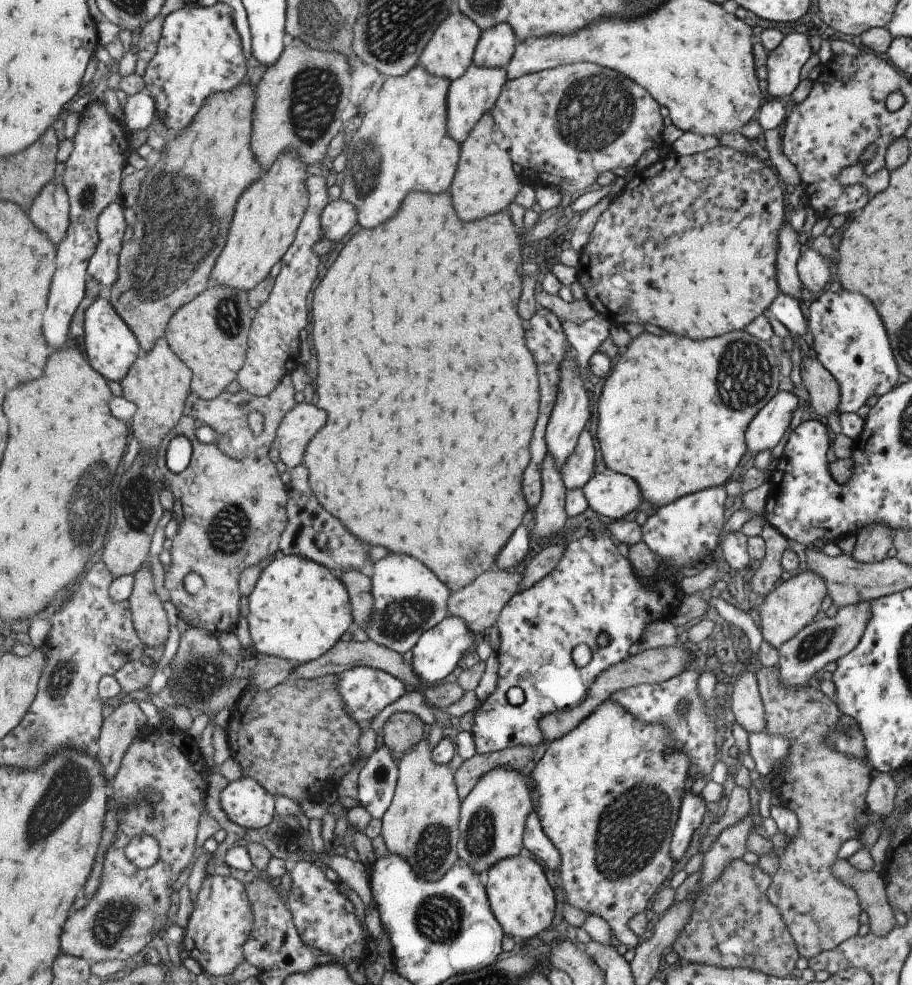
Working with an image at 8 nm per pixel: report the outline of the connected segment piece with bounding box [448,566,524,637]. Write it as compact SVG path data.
M521 566L511 570L491 568L482 572L475 580L459 590L452 591L448 598L448 616L453 615L465 621L468 629L483 637L490 626L496 624L501 609L513 595L518 593L522 582Z

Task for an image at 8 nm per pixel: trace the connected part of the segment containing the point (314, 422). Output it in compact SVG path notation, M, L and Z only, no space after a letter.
M298 404L280 424L277 435L281 461L288 470L304 462L307 444L327 424L327 412L313 404Z

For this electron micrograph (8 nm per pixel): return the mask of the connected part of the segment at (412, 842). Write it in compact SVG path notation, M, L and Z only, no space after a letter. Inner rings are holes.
M425 739L417 741L398 760L398 777L393 798L383 813L380 836L389 853L402 856L421 876L428 881L437 880L457 860L456 842L458 839L458 810L460 800L455 793L454 773L447 765L436 763L432 759L433 748Z

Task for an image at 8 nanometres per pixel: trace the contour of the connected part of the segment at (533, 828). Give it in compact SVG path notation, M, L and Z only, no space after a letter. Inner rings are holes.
M532 811L528 814L524 824L522 848L525 848L531 856L539 858L547 868L559 872L560 856L557 849L550 843L550 840L545 834L543 834L538 816Z

